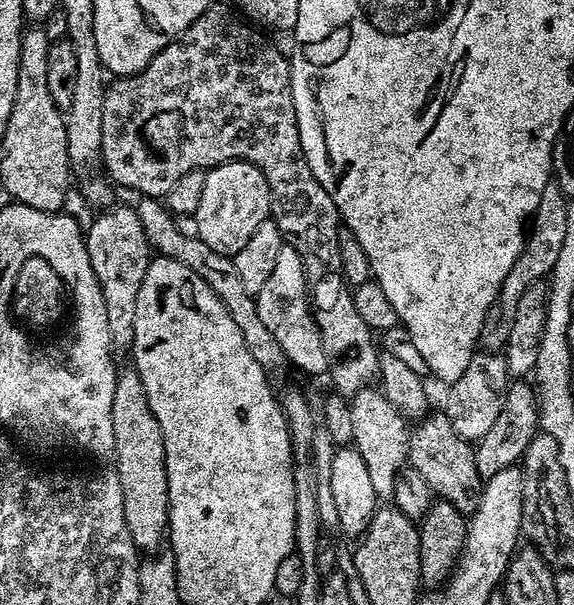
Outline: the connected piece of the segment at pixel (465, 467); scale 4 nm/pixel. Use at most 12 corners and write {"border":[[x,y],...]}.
{"border":[[444,411],[411,426],[408,465],[471,515],[485,478]]}

